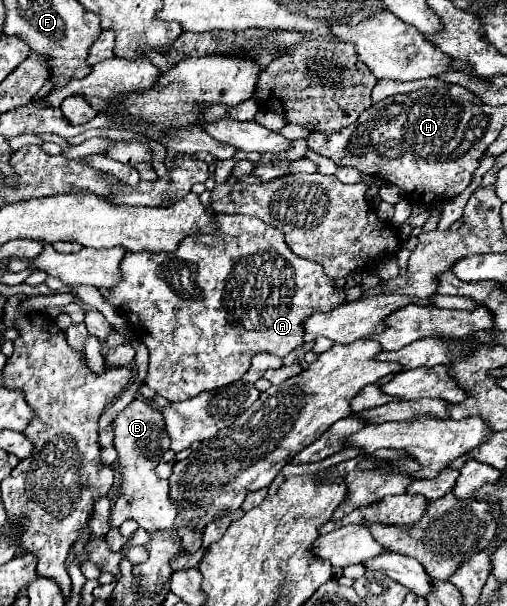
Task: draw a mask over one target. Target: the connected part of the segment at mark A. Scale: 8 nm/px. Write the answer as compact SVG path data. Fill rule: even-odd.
M215 215L215 223L217 223L217 233L203 235L203 237L187 237L187 241L183 241L183 245L179 245L179 249L175 253L127 253L121 261L123 279L121 279L121 283L117 283L111 289L109 303L113 307L121 309L121 313L125 313L125 317L135 327L135 331L143 331L141 341L149 349L149 371L145 377L145 385L149 385L151 389L159 389L159 395L169 401L191 399L191 397L203 393L205 389L219 389L233 381L239 381L251 367L251 359L257 353L271 353L277 357L289 355L295 347L303 345L303 337L305 337L303 321L317 311L331 311L331 309L339 307L347 295L345 289L337 289L333 285L333 281L329 277L325 277L321 265L317 265L315 261L297 257L283 241L283 233L279 229L267 225L265 221L251 217L251 215Z

